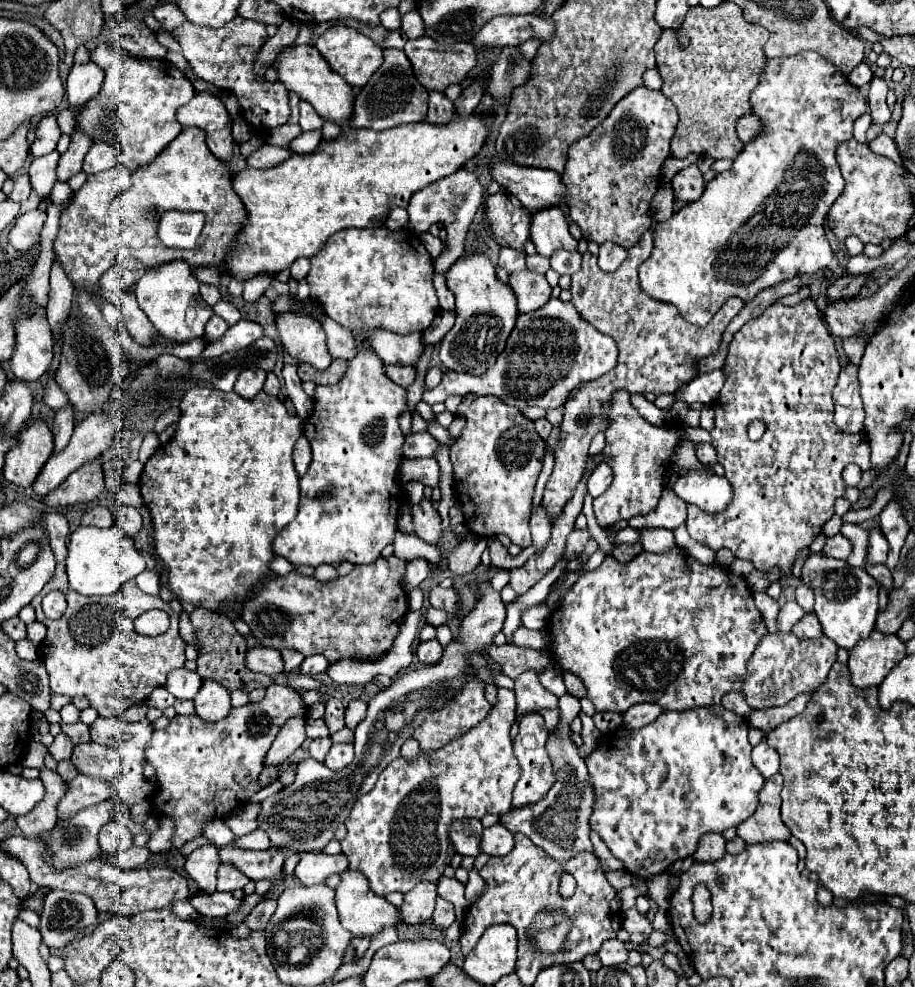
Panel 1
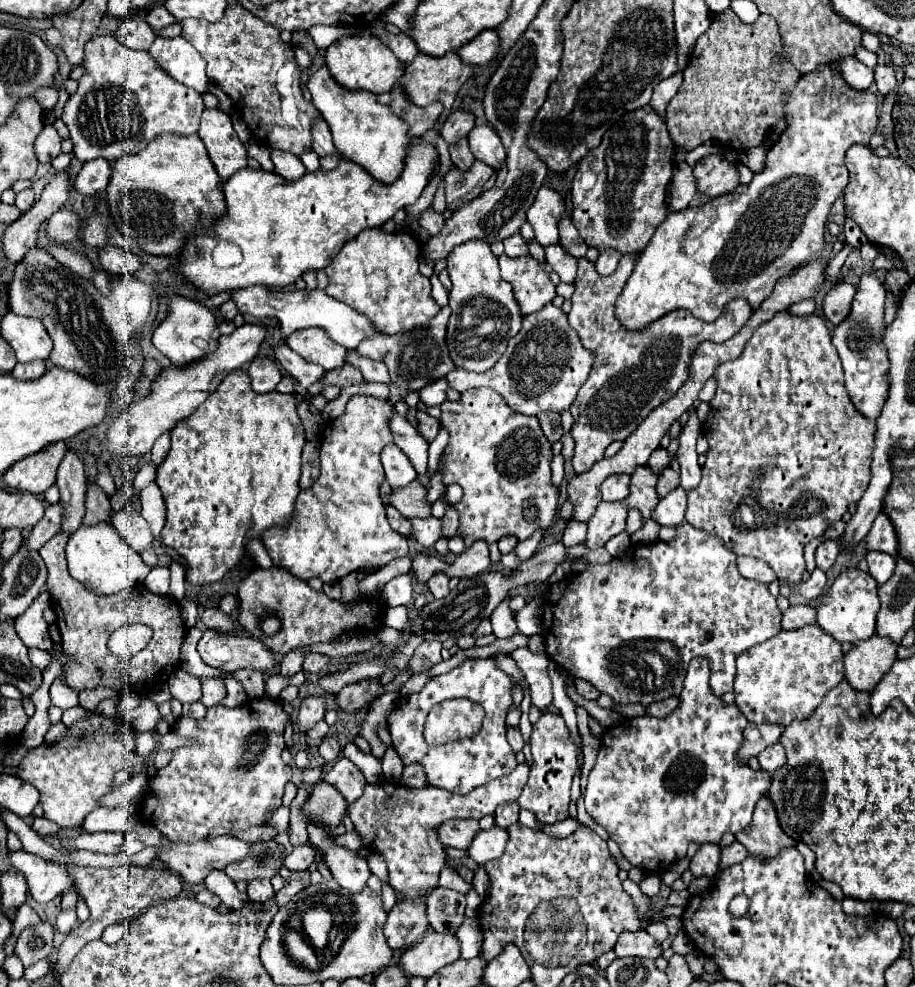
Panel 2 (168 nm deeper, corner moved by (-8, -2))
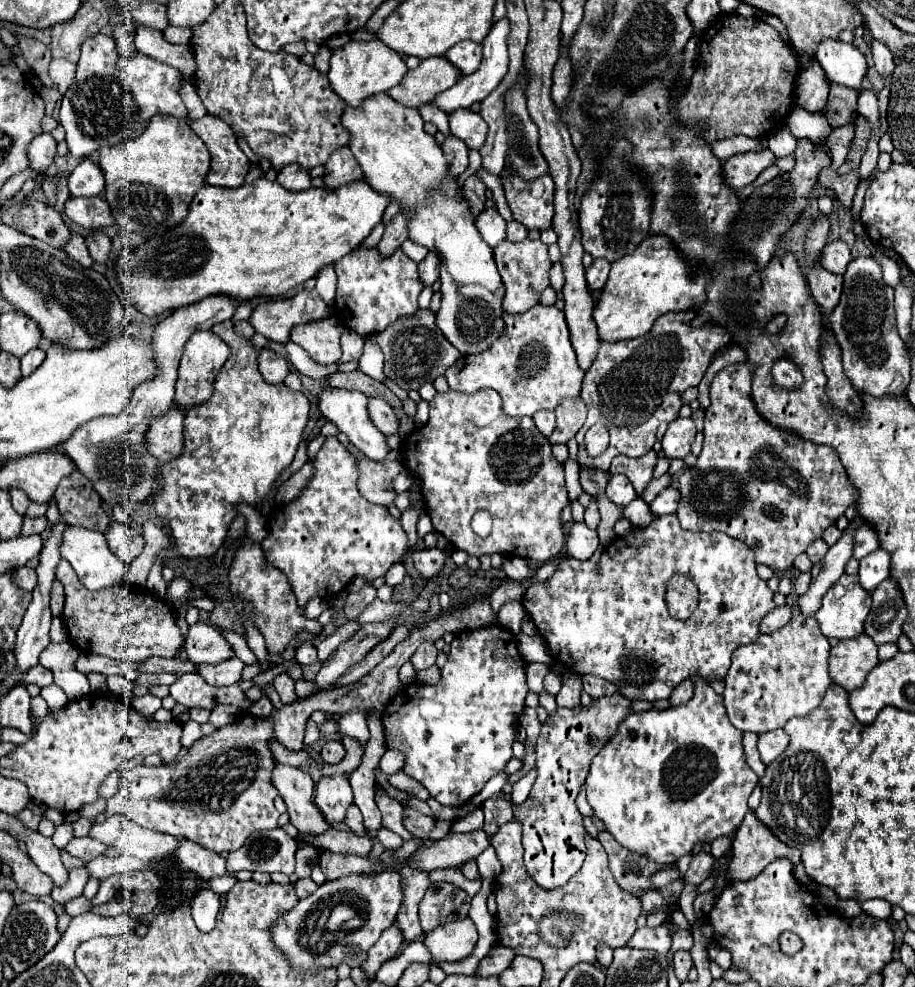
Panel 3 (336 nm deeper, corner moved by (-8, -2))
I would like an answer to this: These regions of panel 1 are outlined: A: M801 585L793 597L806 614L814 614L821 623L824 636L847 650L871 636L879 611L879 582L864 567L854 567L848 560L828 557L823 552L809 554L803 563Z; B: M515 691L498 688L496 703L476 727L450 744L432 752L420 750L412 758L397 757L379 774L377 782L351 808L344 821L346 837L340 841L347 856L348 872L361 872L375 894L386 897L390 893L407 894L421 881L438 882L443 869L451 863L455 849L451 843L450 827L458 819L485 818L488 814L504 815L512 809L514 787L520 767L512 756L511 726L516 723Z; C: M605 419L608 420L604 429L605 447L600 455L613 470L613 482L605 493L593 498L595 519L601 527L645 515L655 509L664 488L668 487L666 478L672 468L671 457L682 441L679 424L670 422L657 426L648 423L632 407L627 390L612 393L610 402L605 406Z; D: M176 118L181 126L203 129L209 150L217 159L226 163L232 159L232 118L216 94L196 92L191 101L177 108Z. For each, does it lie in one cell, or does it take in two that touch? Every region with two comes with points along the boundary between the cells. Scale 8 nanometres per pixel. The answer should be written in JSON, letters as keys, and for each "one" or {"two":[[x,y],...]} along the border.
{"A":{"two":[[802,584],[804,583],[813,594],[814,613]]},"B":"one","C":"one","D":"one"}

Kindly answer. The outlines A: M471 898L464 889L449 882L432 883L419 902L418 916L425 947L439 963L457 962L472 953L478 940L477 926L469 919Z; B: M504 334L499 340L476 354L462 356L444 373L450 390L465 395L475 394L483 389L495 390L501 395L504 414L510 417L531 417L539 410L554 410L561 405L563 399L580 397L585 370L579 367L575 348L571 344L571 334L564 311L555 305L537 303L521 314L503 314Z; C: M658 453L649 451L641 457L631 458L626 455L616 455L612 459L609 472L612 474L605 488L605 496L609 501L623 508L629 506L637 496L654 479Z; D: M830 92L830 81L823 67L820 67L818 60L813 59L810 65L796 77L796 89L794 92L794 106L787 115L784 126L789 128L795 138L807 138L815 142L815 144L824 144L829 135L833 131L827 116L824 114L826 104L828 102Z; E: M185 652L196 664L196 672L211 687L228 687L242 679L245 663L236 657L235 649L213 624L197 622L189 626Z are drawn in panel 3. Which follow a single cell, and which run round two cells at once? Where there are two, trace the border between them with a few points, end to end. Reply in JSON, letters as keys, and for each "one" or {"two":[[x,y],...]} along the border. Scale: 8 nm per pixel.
{"A":{"two":[[467,916],[447,922],[443,926],[435,927],[424,934]]},"B":"one","C":{"two":[[612,474],[622,473],[638,495]]},"D":{"two":[[795,105],[800,105],[810,111],[823,112]]},"E":{"two":[[235,656],[224,659],[221,662],[204,663],[196,666]]}}

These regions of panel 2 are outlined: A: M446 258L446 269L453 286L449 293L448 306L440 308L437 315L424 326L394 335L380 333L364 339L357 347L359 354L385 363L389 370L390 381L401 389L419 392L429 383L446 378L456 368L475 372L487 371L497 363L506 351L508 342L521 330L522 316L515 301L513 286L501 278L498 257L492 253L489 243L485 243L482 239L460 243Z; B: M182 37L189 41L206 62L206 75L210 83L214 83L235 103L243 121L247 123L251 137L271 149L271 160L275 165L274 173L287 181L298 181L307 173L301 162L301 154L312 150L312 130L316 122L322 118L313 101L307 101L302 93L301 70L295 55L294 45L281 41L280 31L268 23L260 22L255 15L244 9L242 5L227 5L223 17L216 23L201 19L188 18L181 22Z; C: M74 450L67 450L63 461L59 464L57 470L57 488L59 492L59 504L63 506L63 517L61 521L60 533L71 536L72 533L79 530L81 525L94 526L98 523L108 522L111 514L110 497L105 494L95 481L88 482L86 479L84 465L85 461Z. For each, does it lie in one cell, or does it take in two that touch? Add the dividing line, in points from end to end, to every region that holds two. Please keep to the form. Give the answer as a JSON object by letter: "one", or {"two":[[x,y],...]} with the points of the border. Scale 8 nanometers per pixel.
{"A":{"two":[[448,306],[450,314],[446,323],[445,341],[449,356],[456,367]]},"B":{"two":[[271,150],[286,150],[299,157]]},"C":{"two":[[89,482],[85,487],[85,511],[81,521],[82,524]]}}

